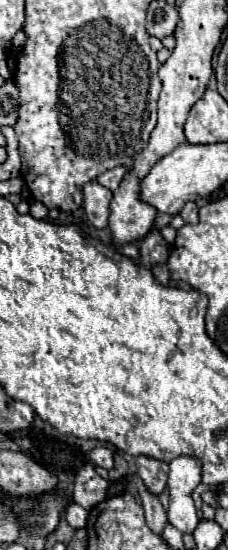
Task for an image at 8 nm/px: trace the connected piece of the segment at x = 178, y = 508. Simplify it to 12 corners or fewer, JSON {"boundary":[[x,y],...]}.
{"boundary":[[194,456],[170,462],[168,520],[184,534],[198,526],[190,498],[202,480]]}

